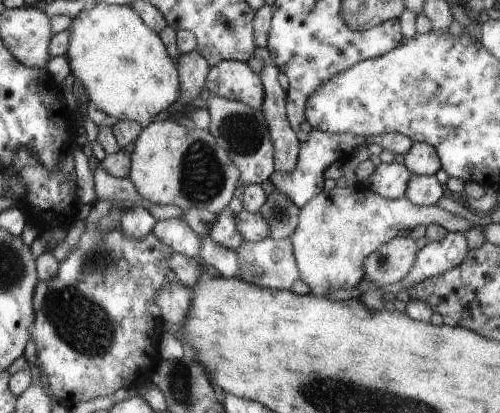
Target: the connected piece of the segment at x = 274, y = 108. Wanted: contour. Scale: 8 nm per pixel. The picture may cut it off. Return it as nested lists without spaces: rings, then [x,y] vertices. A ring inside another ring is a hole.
[[[264,61],[264,67],[260,71],[266,90],[262,111],[274,147],[275,170],[286,172],[292,171],[298,163],[300,143],[286,118],[287,95],[280,86],[278,75],[280,75],[279,67],[272,61]]]

